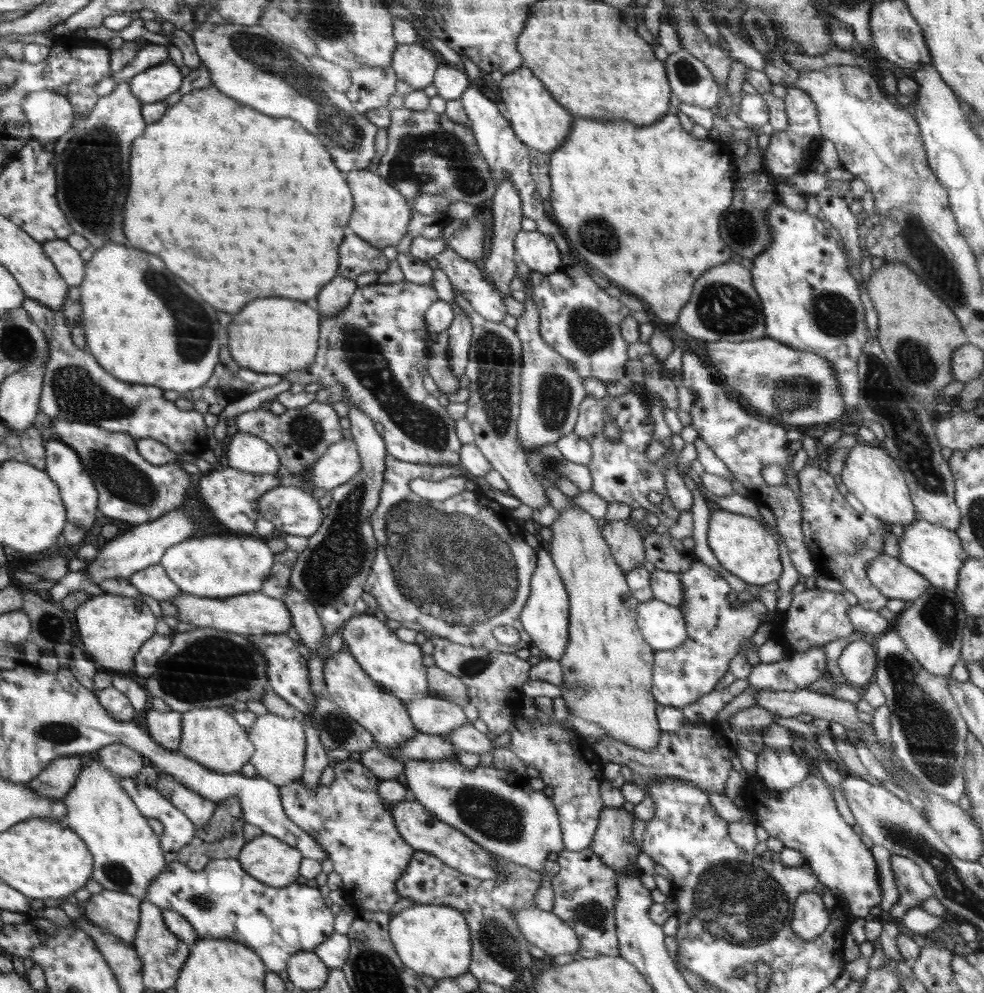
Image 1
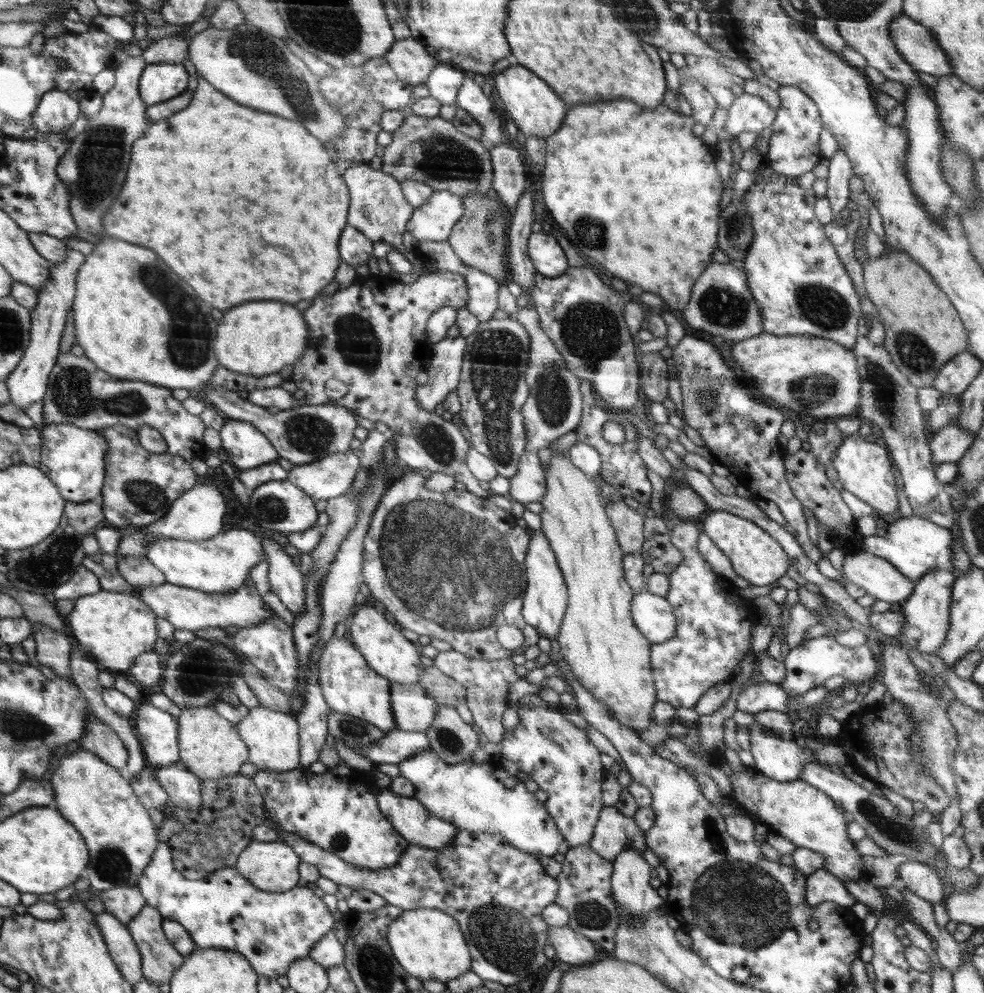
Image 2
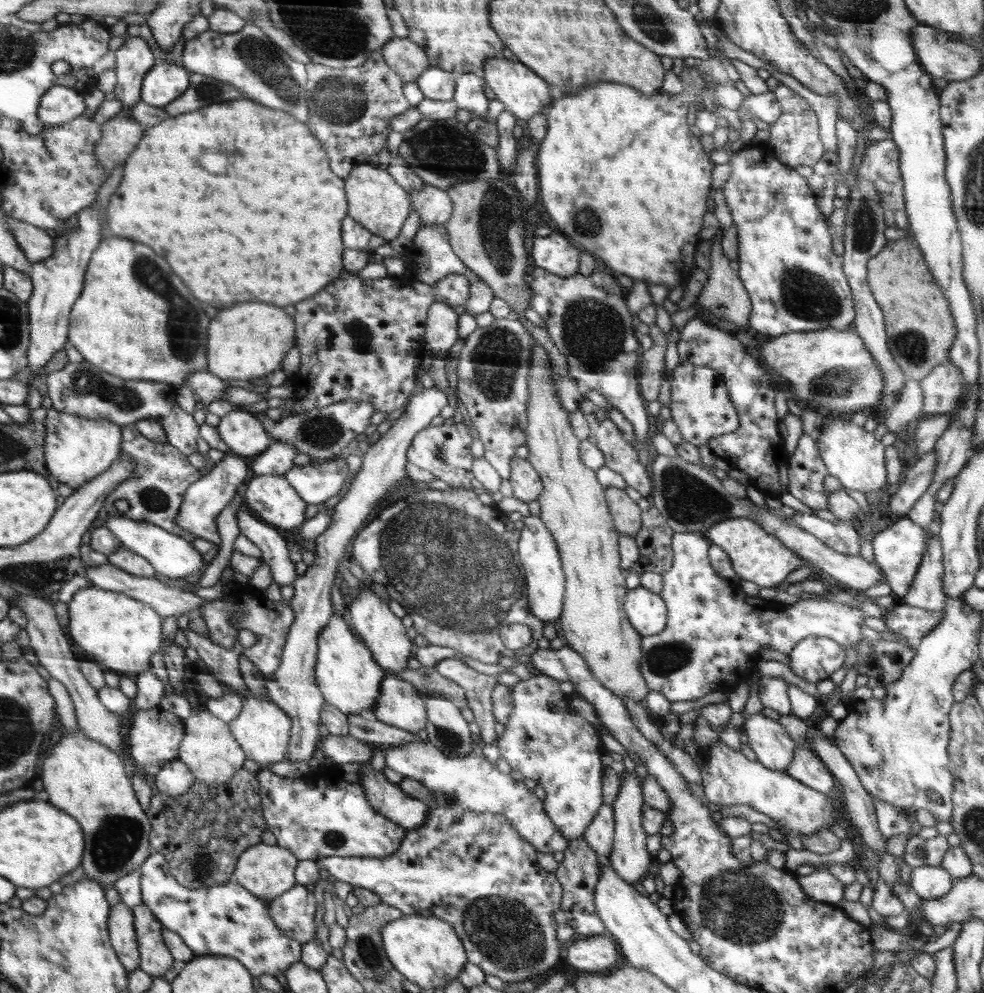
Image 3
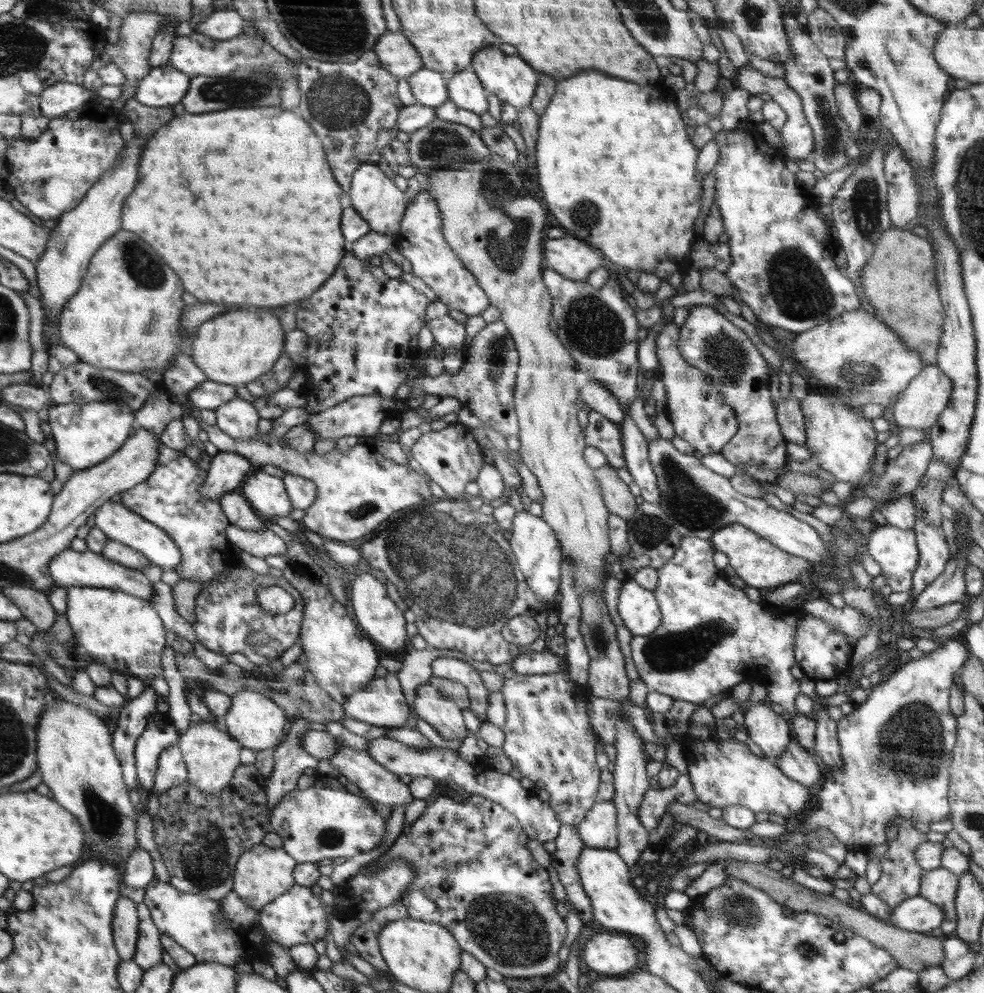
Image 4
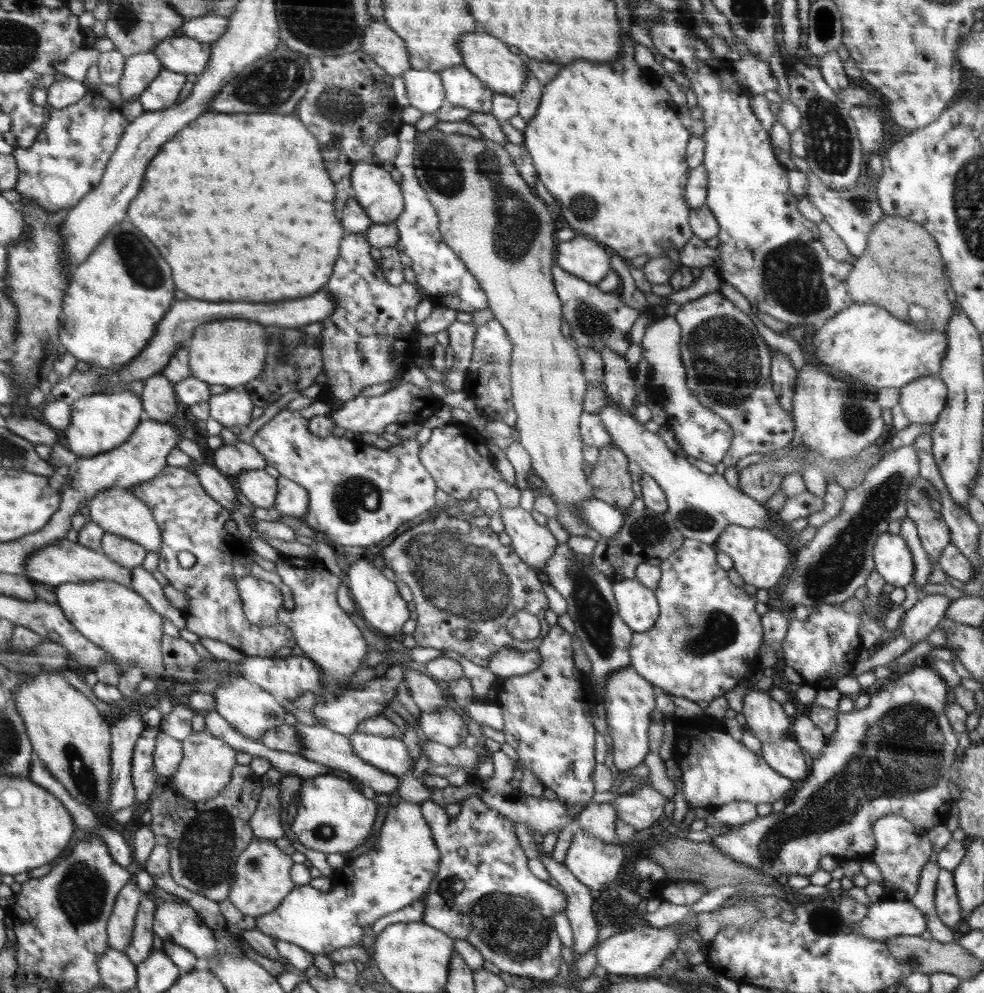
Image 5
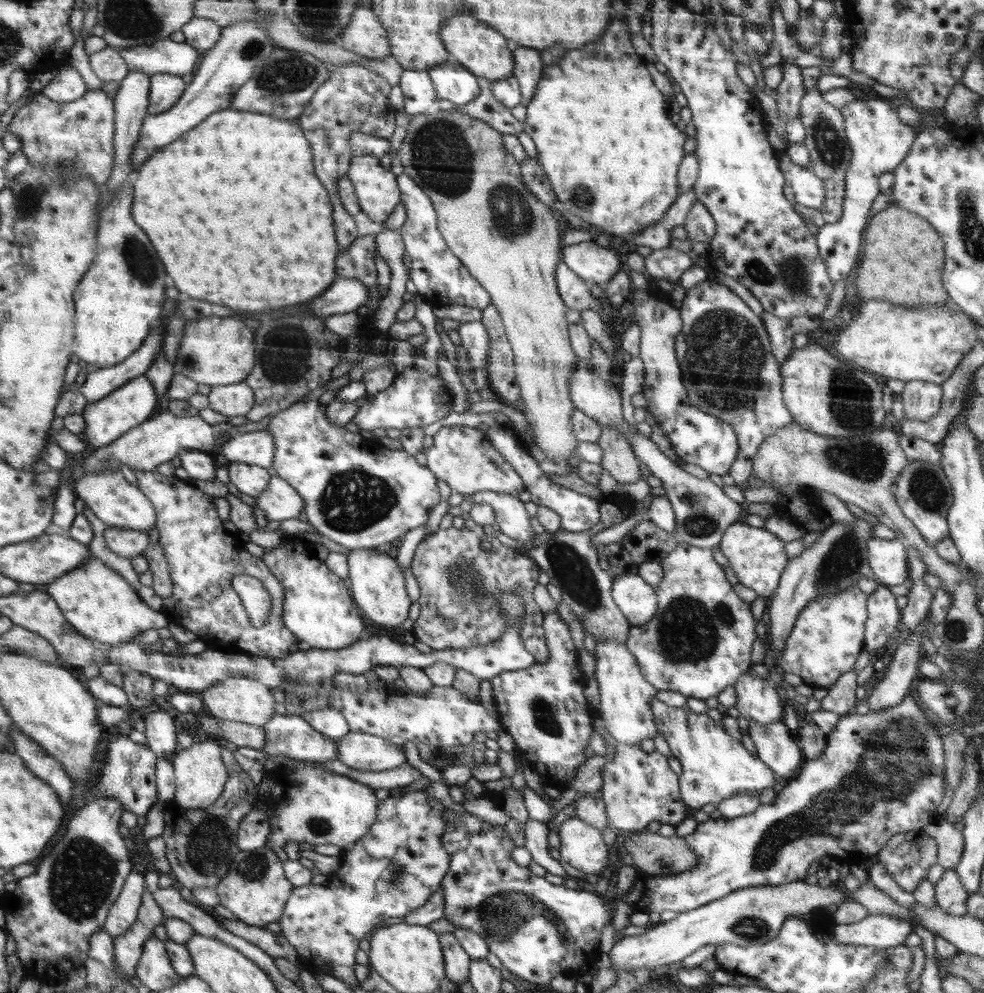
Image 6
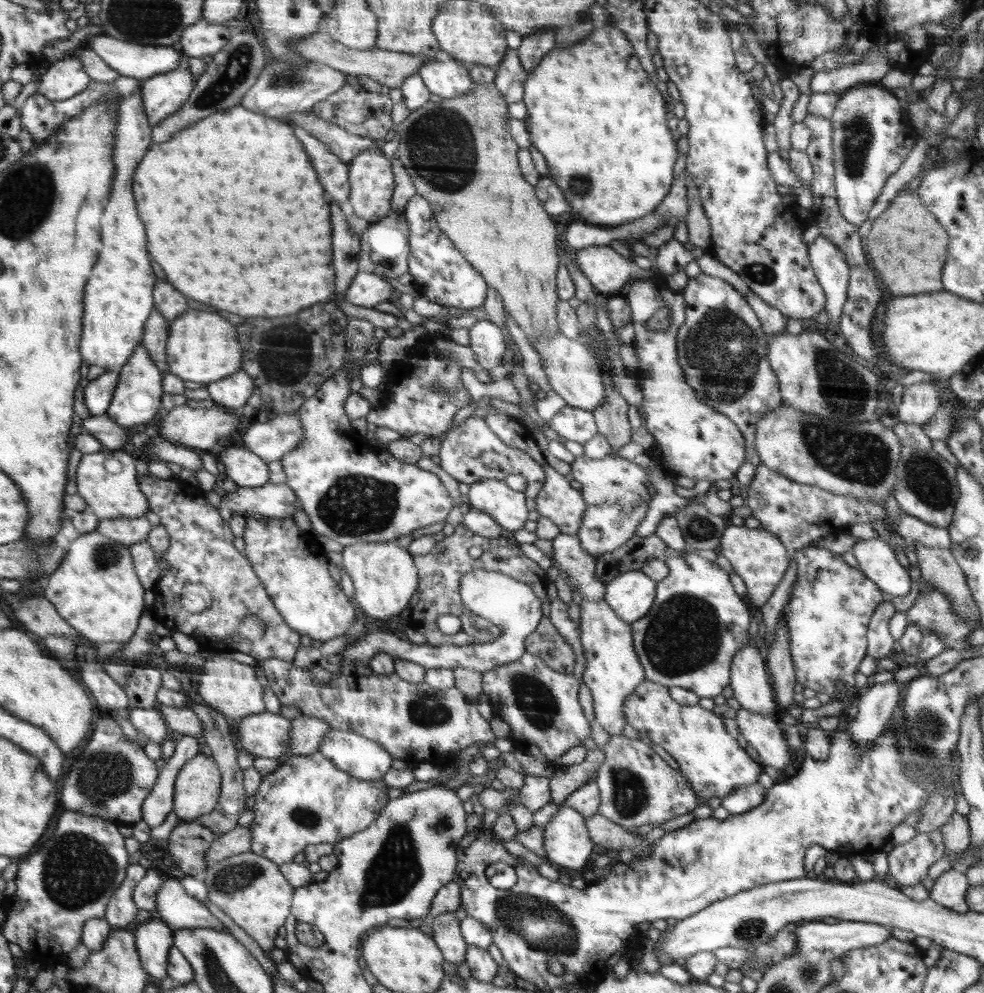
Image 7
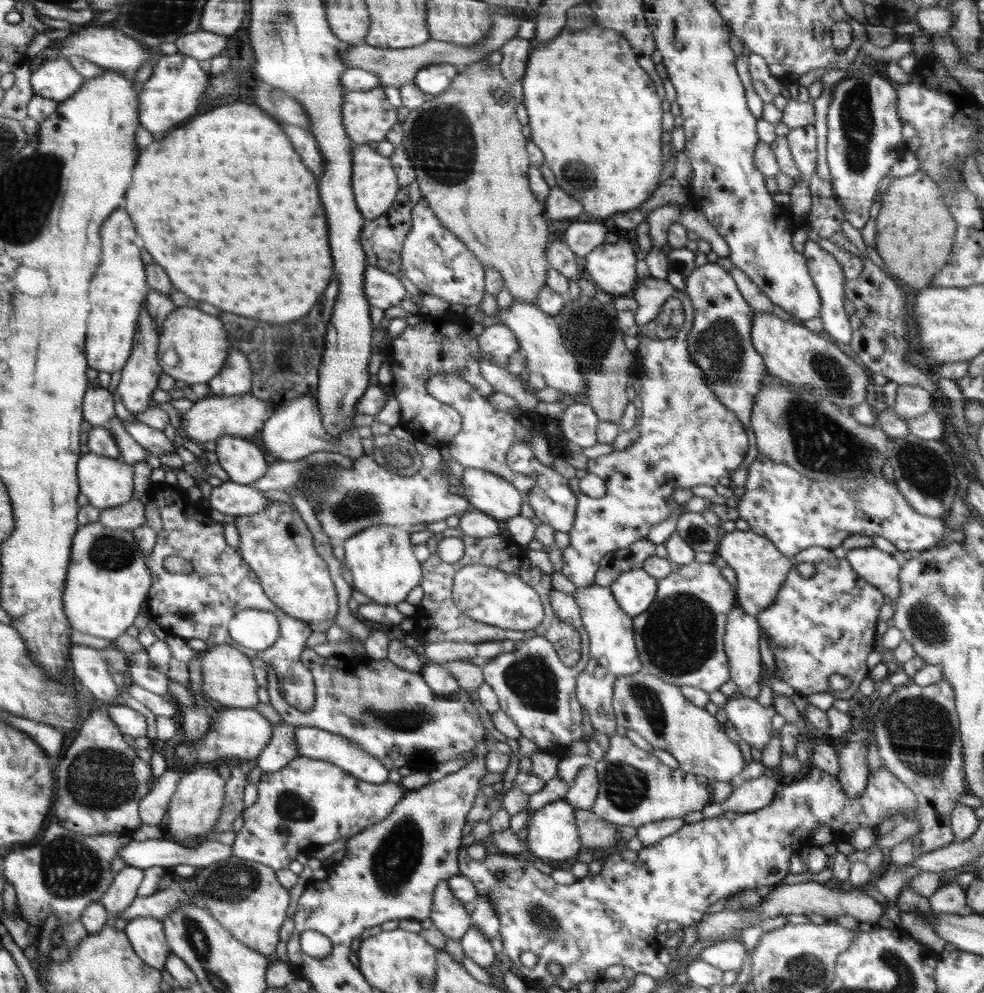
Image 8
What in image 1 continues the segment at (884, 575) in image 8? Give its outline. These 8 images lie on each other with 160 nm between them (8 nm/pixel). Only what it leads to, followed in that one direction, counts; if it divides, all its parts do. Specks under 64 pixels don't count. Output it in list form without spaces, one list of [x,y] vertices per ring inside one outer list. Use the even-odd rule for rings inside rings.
[[[916,520],[904,528],[903,538],[899,542],[898,560],[914,572],[922,574],[932,586],[955,591],[960,569],[965,564],[967,556],[955,531],[924,520]]]

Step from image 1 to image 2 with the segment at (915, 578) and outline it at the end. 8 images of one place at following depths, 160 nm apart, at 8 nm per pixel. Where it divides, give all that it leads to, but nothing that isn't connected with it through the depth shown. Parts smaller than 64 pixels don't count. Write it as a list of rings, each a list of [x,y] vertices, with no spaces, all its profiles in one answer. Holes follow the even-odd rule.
[[[864,550],[845,555],[842,570],[848,582],[861,586],[866,590],[867,594],[872,595],[876,600],[885,600],[898,607],[912,594],[916,582],[906,578],[906,576],[902,576],[890,562],[886,562],[886,560]]]

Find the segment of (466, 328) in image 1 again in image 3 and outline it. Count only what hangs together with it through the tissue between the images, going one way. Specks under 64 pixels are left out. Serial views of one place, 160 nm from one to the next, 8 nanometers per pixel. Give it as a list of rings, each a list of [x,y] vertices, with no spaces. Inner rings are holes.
[[[436,385],[422,392],[414,393],[400,418],[393,421],[387,433],[381,435],[363,454],[362,465],[354,476],[350,490],[334,508],[334,522],[330,524],[330,528],[326,528],[324,534],[316,539],[316,562],[292,584],[294,587],[292,598],[284,599],[281,595],[281,587],[276,582],[272,582],[268,588],[264,589],[264,595],[270,601],[289,604],[289,607],[296,612],[296,620],[289,630],[288,643],[284,648],[284,658],[281,659],[276,674],[269,679],[266,694],[293,719],[288,761],[308,762],[312,758],[312,752],[317,749],[316,743],[321,738],[318,726],[325,700],[315,679],[318,652],[316,641],[333,615],[330,592],[332,592],[332,582],[336,582],[339,578],[338,565],[342,561],[348,560],[350,544],[364,528],[364,521],[370,516],[376,503],[388,493],[388,489],[394,485],[394,482],[407,476],[405,466],[412,439],[420,431],[427,430],[430,422],[447,404],[446,392],[440,390]]]

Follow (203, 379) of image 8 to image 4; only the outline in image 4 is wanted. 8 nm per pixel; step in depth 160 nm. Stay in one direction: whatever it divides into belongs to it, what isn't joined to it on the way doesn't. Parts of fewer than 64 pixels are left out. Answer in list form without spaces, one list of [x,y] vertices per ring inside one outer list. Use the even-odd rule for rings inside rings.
[[[230,310],[214,316],[197,328],[191,357],[208,379],[229,385],[245,385],[266,375],[276,366],[284,344],[284,332],[274,314],[264,310]]]

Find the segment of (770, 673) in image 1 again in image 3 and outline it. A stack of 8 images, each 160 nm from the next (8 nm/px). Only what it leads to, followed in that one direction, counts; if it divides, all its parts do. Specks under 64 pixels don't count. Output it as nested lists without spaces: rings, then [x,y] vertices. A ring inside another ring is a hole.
[[[808,636],[790,652],[789,667],[802,680],[817,684],[842,668],[845,650],[844,646],[830,638]]]

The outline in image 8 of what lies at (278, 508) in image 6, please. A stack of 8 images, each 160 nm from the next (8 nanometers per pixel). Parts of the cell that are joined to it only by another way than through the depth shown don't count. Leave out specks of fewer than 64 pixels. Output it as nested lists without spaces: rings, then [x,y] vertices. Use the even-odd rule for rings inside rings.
[[[226,481],[221,486],[213,487],[208,499],[210,509],[218,511],[223,516],[240,517],[256,515],[270,505],[270,500],[260,489],[252,486]]]

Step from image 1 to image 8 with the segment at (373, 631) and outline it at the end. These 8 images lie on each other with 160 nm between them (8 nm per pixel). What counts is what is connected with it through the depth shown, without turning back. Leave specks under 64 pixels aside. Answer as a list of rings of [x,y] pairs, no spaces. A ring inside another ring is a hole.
[[[376,526],[350,537],[344,542],[344,565],[352,574],[352,587],[366,594],[376,604],[382,606],[396,605],[406,600],[408,592],[421,584],[420,561],[413,553],[414,545],[408,528]]]

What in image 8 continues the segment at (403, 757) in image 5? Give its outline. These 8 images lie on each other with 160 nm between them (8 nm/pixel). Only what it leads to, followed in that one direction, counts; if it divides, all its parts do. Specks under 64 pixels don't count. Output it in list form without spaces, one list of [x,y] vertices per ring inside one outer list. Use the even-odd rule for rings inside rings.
[[[300,727],[295,730],[295,741],[299,746],[299,754],[318,760],[330,761],[352,776],[369,783],[382,784],[388,782],[389,770],[374,755],[367,753],[356,741],[316,727]]]

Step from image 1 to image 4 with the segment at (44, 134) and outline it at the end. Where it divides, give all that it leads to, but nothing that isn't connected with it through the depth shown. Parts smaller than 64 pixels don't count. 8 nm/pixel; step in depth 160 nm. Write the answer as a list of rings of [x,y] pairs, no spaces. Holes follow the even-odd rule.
[[[57,83],[41,95],[41,113],[49,120],[74,111],[92,98],[92,91],[71,83]]]

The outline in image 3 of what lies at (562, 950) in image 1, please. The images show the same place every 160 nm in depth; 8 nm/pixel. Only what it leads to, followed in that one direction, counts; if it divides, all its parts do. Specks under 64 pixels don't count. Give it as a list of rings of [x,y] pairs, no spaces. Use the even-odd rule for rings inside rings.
[[[609,935],[575,936],[565,945],[564,959],[575,969],[600,971],[618,962],[618,945]]]

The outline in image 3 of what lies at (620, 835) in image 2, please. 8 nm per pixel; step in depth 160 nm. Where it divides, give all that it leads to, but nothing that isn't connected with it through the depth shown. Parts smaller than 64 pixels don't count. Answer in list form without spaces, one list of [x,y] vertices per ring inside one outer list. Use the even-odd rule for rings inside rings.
[[[603,804],[592,819],[583,837],[588,846],[597,854],[609,856],[613,849],[615,831],[614,809],[611,805]]]

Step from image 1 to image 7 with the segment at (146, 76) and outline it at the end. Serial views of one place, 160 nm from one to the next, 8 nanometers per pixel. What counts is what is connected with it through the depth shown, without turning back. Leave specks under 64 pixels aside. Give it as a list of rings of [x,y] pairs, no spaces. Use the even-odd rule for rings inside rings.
[[[182,57],[178,69],[143,80],[140,91],[152,126],[180,111],[193,92],[194,78],[188,70],[188,57]]]

